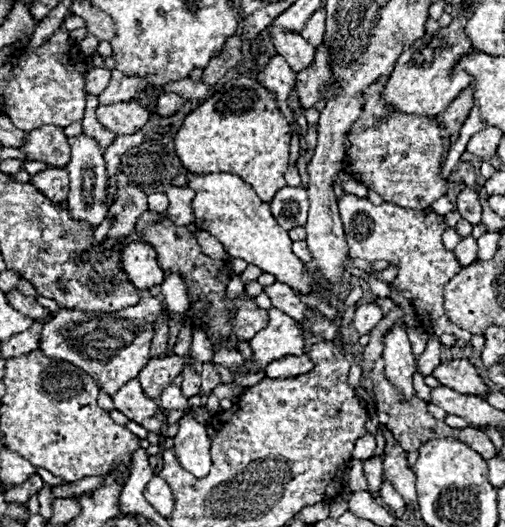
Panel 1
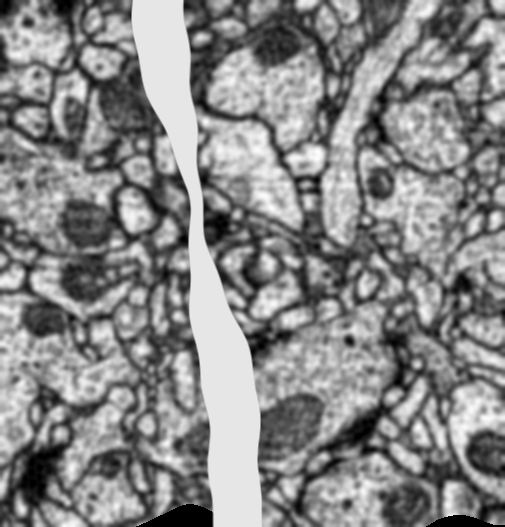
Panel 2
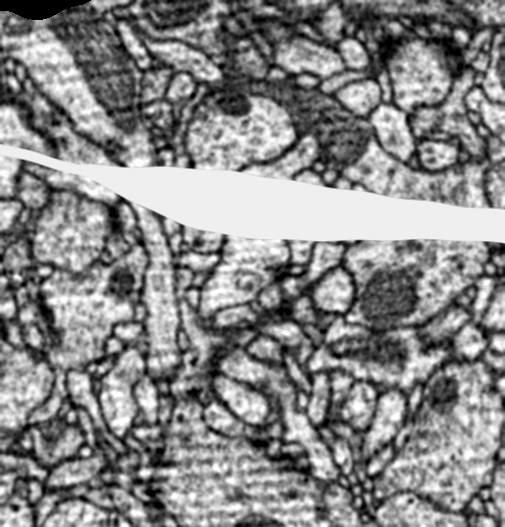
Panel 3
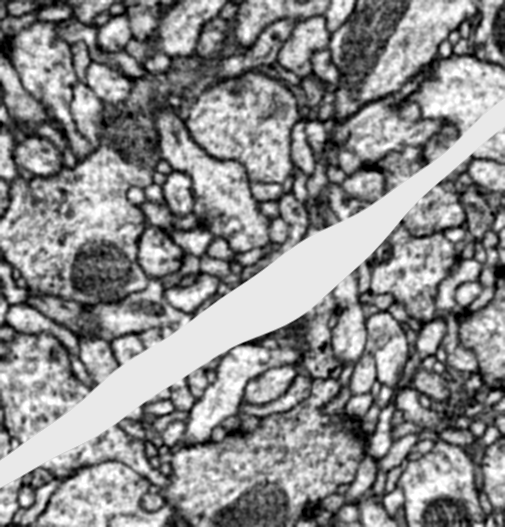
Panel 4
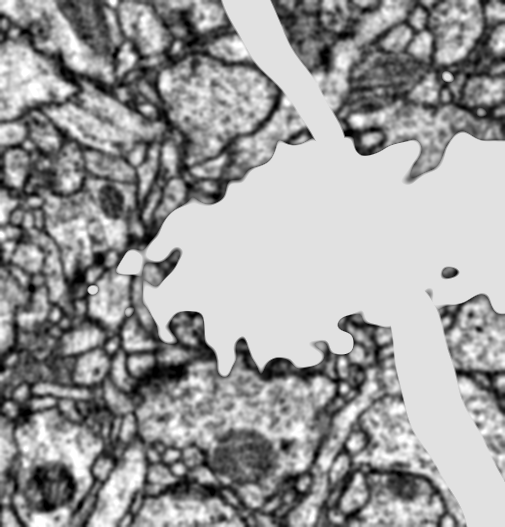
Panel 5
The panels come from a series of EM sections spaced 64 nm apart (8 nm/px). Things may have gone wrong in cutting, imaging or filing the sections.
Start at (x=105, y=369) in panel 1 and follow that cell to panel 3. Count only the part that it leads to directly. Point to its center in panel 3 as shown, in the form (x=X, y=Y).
(x=397, y=356)

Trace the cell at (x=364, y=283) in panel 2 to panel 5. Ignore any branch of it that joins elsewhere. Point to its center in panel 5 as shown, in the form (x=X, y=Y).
(x=131, y=340)

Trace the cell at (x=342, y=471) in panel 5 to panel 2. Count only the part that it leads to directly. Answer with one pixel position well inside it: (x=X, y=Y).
(x=164, y=495)

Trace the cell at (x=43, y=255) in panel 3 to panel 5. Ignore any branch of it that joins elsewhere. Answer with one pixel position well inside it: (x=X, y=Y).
(x=66, y=171)

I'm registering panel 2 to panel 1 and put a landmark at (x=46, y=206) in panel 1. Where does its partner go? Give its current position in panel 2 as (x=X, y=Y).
(x=27, y=144)

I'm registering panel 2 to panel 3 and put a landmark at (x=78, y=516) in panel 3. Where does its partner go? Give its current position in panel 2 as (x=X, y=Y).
(x=476, y=391)

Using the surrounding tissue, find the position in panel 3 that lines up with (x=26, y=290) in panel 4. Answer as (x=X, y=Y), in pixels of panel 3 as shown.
(x=461, y=312)

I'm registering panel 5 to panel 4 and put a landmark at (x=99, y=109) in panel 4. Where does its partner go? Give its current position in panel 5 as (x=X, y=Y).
(x=402, y=61)

